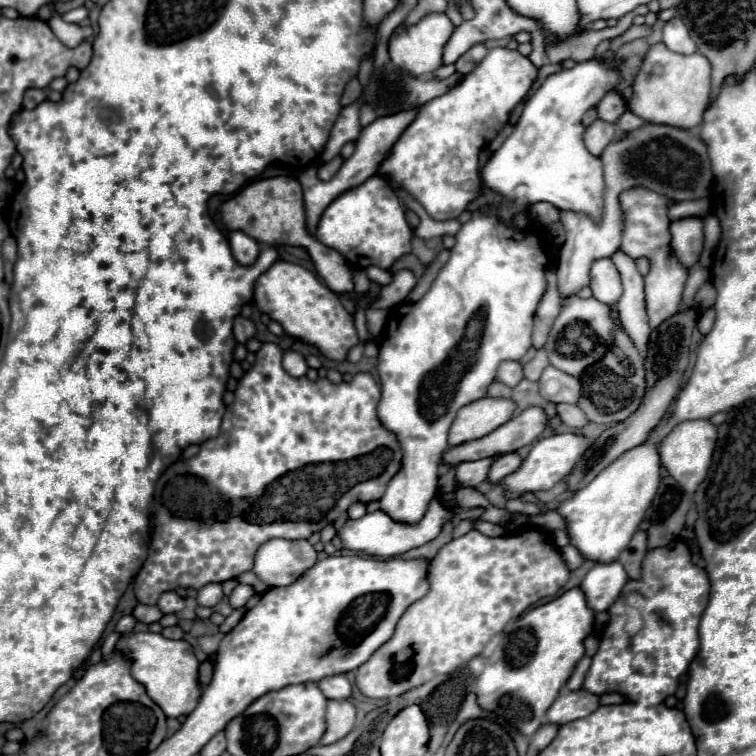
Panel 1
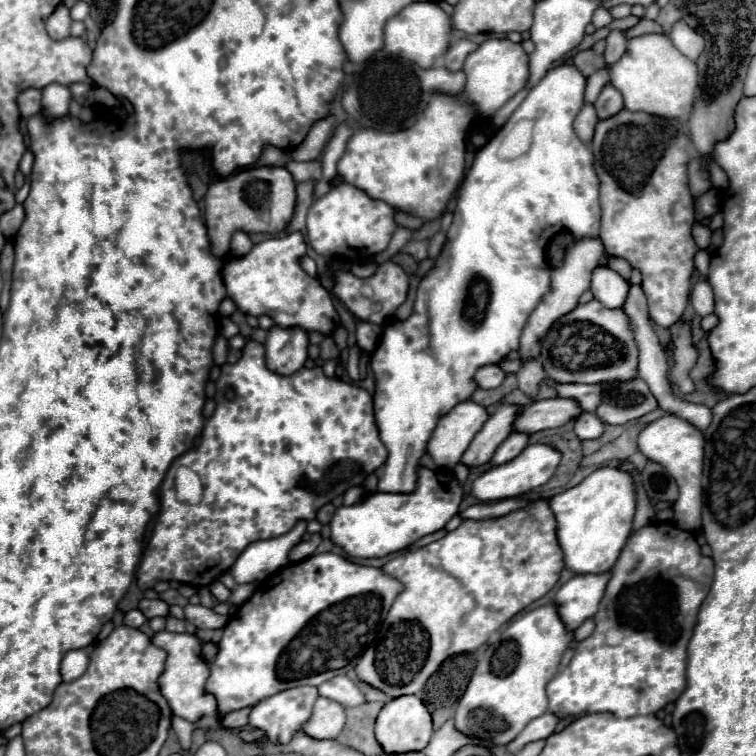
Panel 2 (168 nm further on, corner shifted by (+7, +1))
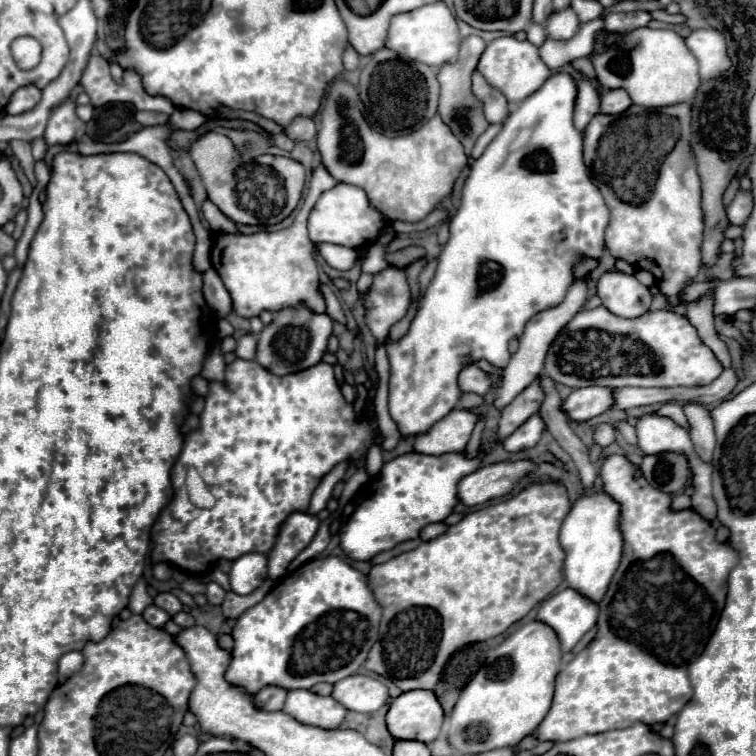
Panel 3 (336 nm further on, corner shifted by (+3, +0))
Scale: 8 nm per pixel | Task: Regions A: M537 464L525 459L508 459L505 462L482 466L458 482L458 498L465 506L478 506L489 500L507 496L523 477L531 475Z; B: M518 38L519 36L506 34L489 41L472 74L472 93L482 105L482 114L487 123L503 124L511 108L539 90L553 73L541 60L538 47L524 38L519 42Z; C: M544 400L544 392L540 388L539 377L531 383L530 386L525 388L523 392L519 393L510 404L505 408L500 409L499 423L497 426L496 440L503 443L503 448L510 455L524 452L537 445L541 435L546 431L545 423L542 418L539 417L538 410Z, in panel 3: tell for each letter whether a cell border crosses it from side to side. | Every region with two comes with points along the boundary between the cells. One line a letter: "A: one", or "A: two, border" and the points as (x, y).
A: one
B: two, border (476, 71), (504, 96), (510, 108)
C: two, border (537, 413), (533, 413), (521, 423), (503, 442)

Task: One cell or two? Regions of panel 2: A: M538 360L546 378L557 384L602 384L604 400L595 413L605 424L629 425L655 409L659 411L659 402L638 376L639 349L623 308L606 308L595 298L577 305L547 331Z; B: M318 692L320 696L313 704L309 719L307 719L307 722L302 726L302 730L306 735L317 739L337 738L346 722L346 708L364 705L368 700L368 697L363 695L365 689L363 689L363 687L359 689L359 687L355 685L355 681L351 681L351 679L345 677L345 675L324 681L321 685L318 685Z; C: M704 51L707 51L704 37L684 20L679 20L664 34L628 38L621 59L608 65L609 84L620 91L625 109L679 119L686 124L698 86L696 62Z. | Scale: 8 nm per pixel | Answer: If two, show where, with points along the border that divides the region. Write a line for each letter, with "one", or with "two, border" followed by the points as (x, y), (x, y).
A: two, border (637, 376), (630, 380), (602, 384)
B: two, border (320, 696), (335, 700), (345, 708)
C: two, border (665, 32), (666, 36), (695, 62)

